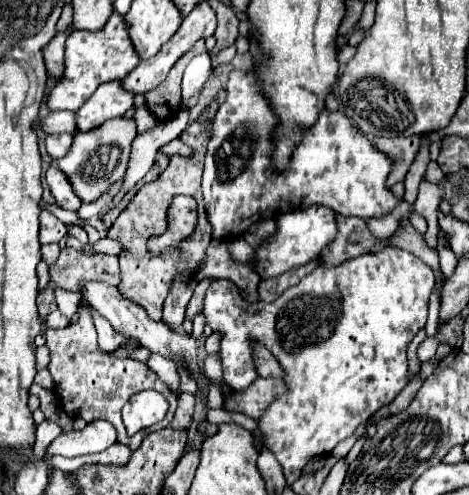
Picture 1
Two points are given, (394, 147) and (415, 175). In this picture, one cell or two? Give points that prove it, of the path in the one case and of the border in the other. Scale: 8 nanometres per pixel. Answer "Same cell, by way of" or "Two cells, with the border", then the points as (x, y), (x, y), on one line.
Two cells, with the border (403, 181), (405, 175), (408, 173), (410, 169), (410, 166), (414, 163), (415, 157), (418, 155), (419, 147), (423, 145)

